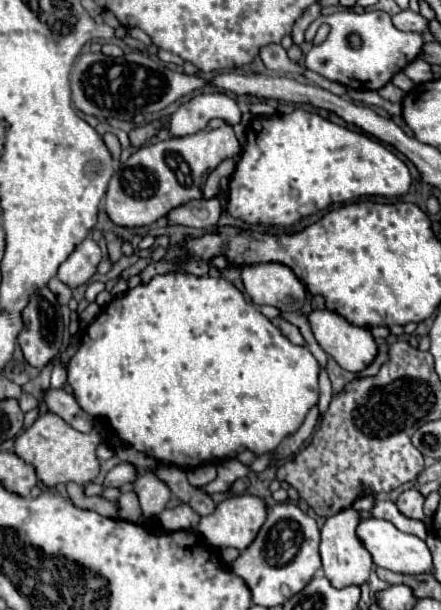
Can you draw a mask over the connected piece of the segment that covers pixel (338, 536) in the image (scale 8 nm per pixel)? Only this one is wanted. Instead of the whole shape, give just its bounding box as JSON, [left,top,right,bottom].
[320,508,372,588]

